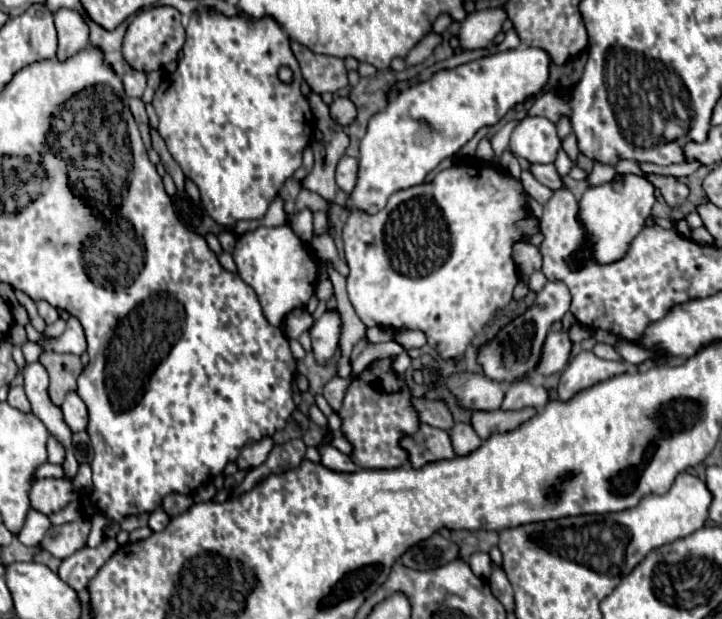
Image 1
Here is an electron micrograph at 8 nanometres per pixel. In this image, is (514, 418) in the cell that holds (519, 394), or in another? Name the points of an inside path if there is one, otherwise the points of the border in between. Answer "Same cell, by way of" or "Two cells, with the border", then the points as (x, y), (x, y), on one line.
Two cells, with the border (502, 408), (505, 410), (515, 411), (525, 409), (526, 407), (533, 407), (537, 410)

